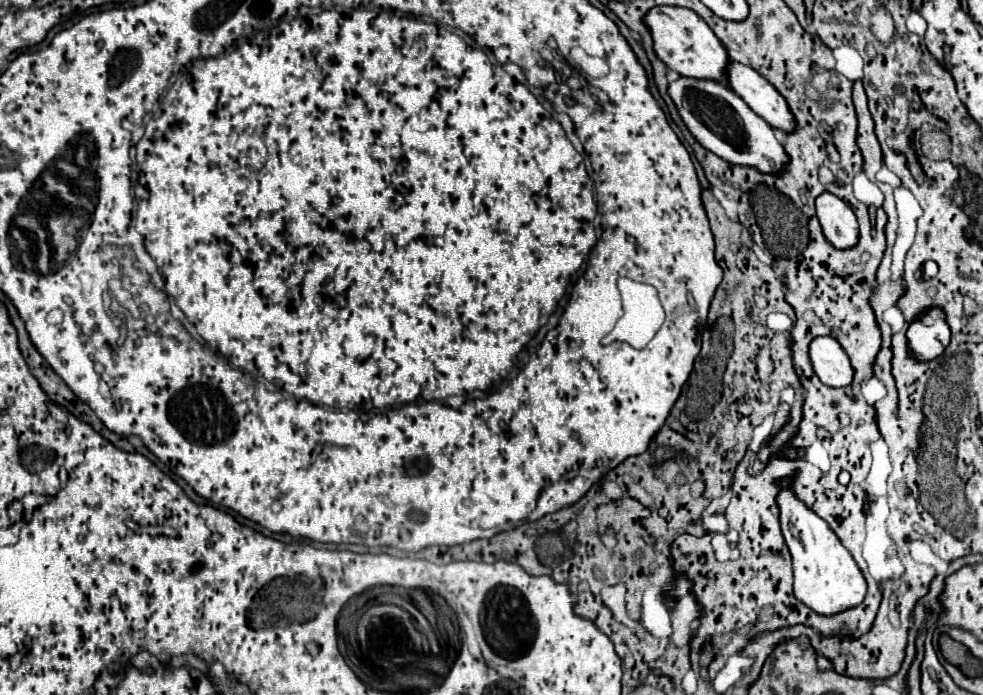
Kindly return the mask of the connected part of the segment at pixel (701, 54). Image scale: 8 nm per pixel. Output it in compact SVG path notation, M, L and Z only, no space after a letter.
M656 6L648 10L642 18L644 26L650 30L654 40L654 52L658 60L662 60L670 70L678 72L680 76L692 78L708 78L708 80L724 80L726 78L726 64L728 54L710 26L690 8L680 6Z

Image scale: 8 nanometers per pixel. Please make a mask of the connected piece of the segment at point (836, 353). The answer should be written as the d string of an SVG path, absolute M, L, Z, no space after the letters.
M816 336L808 346L812 368L826 386L850 386L852 366L846 352L832 336Z

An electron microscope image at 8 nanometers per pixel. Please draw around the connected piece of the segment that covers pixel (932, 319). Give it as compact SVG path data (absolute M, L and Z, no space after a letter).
M926 308L908 324L908 354L920 362L936 360L950 344L950 328L942 308Z

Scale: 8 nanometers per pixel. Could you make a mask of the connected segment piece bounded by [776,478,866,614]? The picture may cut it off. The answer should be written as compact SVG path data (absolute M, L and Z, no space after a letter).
M790 478L786 482L780 480L778 486L780 492L776 496L776 504L780 508L782 536L792 554L794 596L818 614L836 614L840 610L858 606L864 600L866 582L852 554L844 548L832 528L828 528L828 522L820 520L820 516L812 512L812 508L796 498Z

